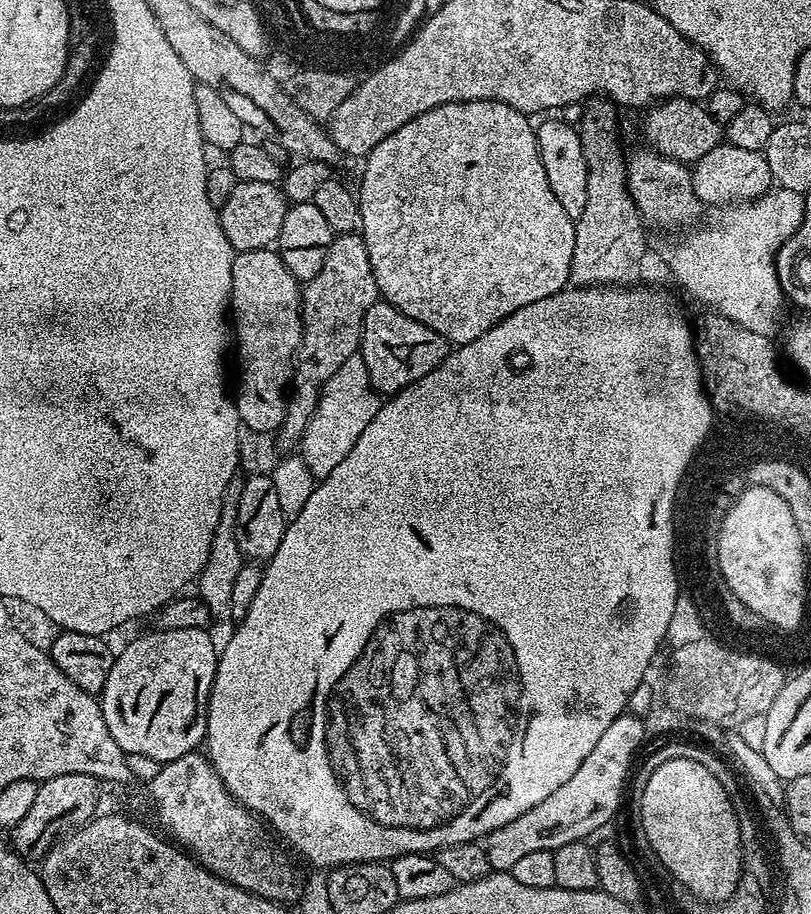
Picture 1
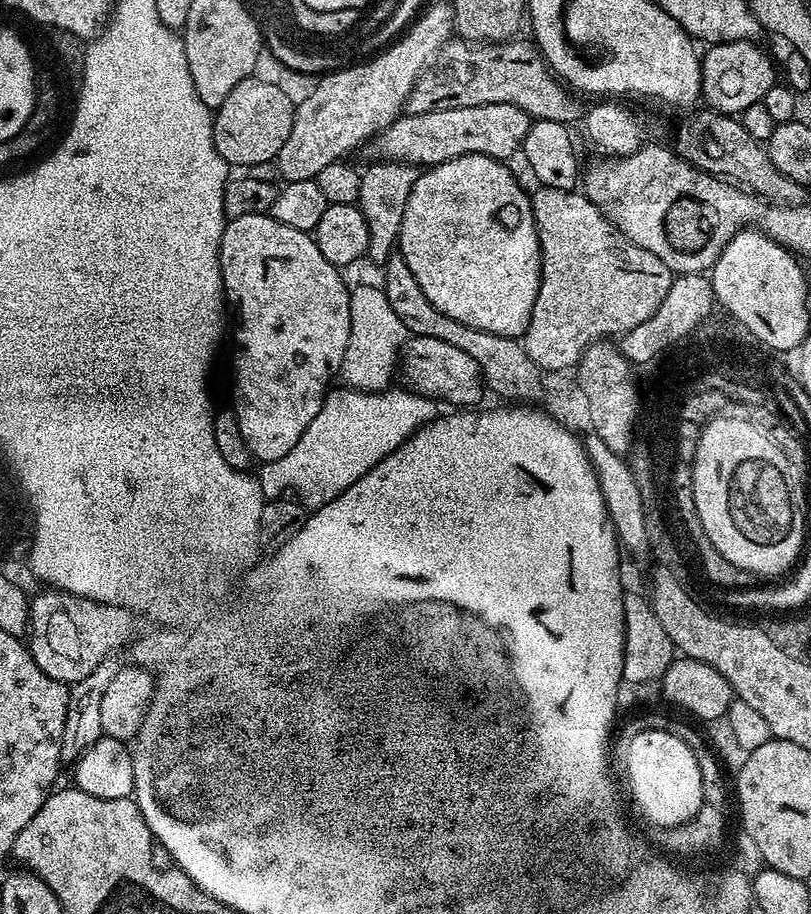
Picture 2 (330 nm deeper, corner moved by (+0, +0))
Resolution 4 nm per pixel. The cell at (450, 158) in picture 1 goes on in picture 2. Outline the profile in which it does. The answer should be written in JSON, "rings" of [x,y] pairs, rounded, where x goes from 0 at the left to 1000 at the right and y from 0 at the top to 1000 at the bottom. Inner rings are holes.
{"rings":[[[575,168],[565,173],[555,173],[544,179],[524,183],[508,201],[506,214],[501,217],[501,230],[496,234],[496,247],[493,248],[493,261],[491,275],[493,280],[506,291],[506,300],[510,300],[515,313],[520,313],[520,322],[535,330],[550,348],[560,348],[560,352],[570,352],[575,357],[584,357],[589,361],[599,361],[604,365],[619,365],[633,370],[645,369],[654,352],[654,344],[658,339],[658,326],[663,324],[666,312],[666,261],[661,255],[661,244],[656,233],[656,221],[652,211],[646,211],[644,202],[636,198],[634,189],[626,185],[628,181],[620,175],[610,175],[594,168]]]}

